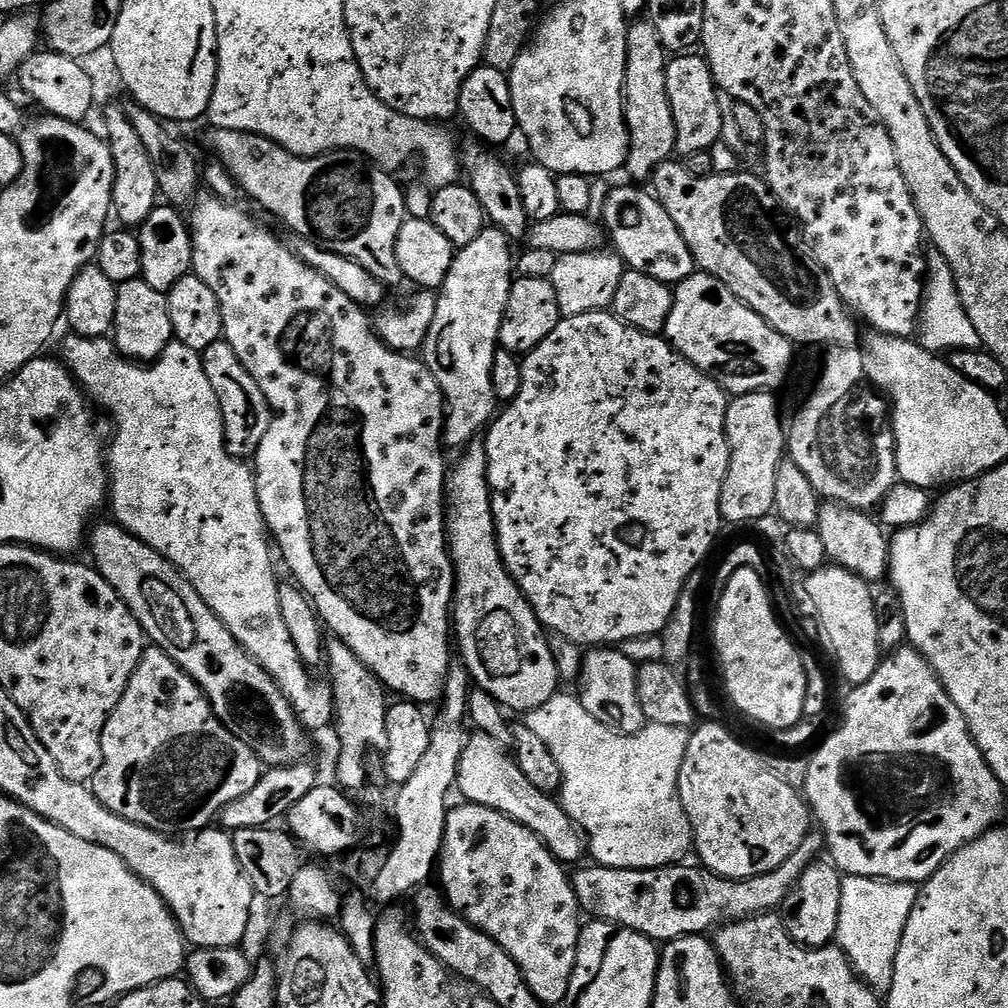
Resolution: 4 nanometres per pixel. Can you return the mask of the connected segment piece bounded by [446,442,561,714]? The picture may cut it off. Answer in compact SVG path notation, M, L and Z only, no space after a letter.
M483 443L467 445L459 456L460 461L453 468L451 465L446 476L446 532L450 537L450 555L456 574L454 644L460 647L459 659L467 666L475 687L486 690L505 709L513 708L516 712L527 714L556 695L561 678L556 673L545 629L500 556L492 513L492 491L488 488L488 459Z

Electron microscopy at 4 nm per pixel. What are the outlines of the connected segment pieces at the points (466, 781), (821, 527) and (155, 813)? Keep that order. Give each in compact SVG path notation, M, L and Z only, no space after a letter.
M479 734L467 737L456 775L456 788L467 803L486 806L529 828L561 864L579 865L579 860L586 856L586 840L576 823L549 793L538 790L527 780L526 774L518 770L515 759L501 744L494 742L494 738Z
M821 503L814 527L826 545L828 560L835 567L850 570L858 578L869 582L884 580L888 574L889 533L875 515L860 512L845 504Z
M145 647L142 658L138 662L118 706L114 706L114 710L102 730L102 766L98 766L98 774L94 774L94 778L90 781L94 798L98 802L102 802L102 806L106 806L106 810L118 814L118 818L126 818L126 822L136 822L138 826L146 826L150 830L162 833L163 836L180 838L185 834L203 832L219 817L220 811L226 805L242 798L242 794L250 794L250 790L254 790L254 786L258 786L261 775L260 759L249 750L246 742L242 742L234 734L230 734L230 730L214 714L214 710L208 704L208 699L200 691L200 687L161 648Z

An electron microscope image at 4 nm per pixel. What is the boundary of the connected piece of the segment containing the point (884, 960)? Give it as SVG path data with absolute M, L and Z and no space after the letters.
M844 876L840 881L840 889L842 890L842 902L838 906L838 930L835 943L852 963L852 968L859 979L863 980L873 992L887 994L894 982L894 962L898 958L898 946L902 946L902 934L906 930L910 910L914 910L914 902L918 895L917 889L910 884L875 880L869 876Z

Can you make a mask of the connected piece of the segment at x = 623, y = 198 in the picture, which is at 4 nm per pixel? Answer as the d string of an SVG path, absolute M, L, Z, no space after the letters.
M632 187L636 188L616 188L604 200L602 227L607 239L610 244L612 240L613 245L611 244L611 247L631 271L650 274L650 278L658 278L658 282L669 286L680 284L687 276L691 276L694 271L694 261L690 250L686 246L678 226L674 226L674 218L670 218L670 214L666 214L666 210L652 195L651 191L644 189L643 192L640 189L643 187Z

